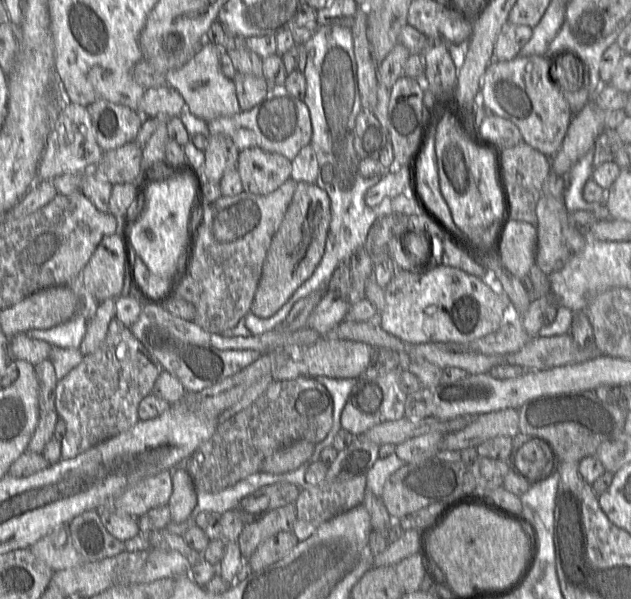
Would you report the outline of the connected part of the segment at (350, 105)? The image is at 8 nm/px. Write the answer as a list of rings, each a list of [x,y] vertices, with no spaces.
[[[320,25],[304,46],[307,63],[304,71],[306,95],[303,101],[310,112],[312,123],[310,144],[318,161],[318,176],[315,183],[329,196],[331,220],[324,254],[312,275],[271,317],[260,318],[252,312],[245,315],[245,326],[254,336],[274,329],[287,317],[293,305],[300,299],[316,290],[326,289],[336,267],[342,261],[349,261],[350,256],[359,247],[364,246],[370,227],[383,210],[383,208],[371,208],[364,201],[366,191],[377,184],[383,175],[364,177],[359,171],[360,158],[354,147],[356,118],[363,107],[351,28],[342,25]]]

